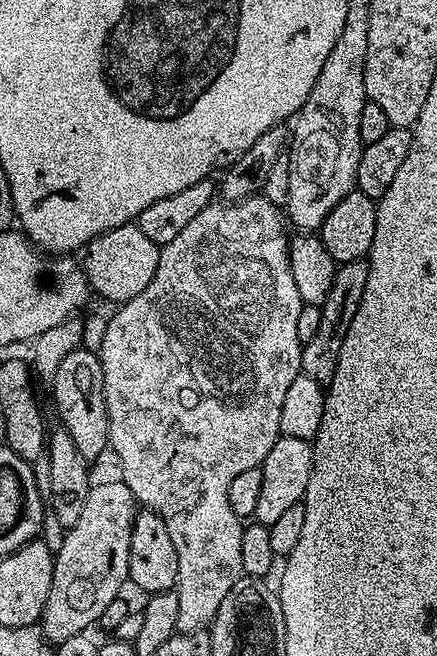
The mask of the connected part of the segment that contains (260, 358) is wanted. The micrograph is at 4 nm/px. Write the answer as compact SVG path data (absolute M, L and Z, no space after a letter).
M262 194L247 196L244 200L235 202L208 204L202 214L197 214L175 236L174 242L161 247L158 270L154 270L150 286L146 286L146 290L142 290L138 298L130 298L113 311L116 313L109 318L108 325L104 328L104 337L100 340L100 348L98 347L106 394L108 443L111 451L116 451L116 460L120 463L119 475L124 484L130 486L137 505L158 514L158 518L166 522L166 530L170 530L174 550L178 550L178 578L174 589L178 594L177 633L205 631L216 619L218 606L222 606L222 598L226 598L226 594L230 594L232 587L244 576L242 534L245 525L242 523L242 517L234 514L230 506L230 482L234 482L234 478L238 478L238 474L245 470L259 468L264 463L266 454L270 454L274 442L280 439L278 418L282 414L282 402L286 399L290 382L294 382L294 378L301 375L302 345L298 338L298 314L302 314L305 303L298 294L298 286L294 286L294 274L290 274L289 239L285 213Z

